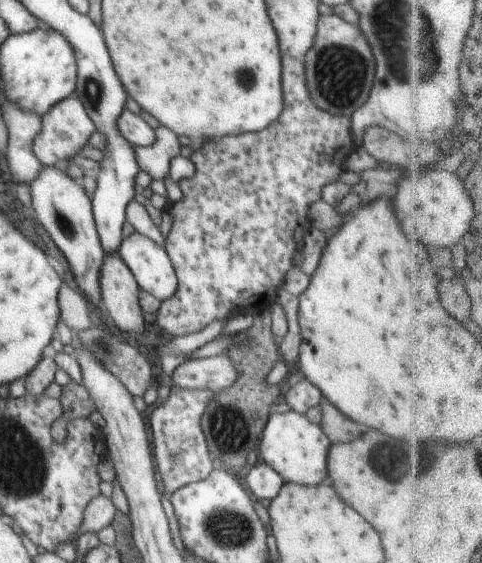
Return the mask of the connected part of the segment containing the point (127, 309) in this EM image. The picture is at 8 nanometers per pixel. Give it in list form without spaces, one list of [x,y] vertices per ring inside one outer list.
[[[118,252],[104,256],[100,269],[102,306],[118,331],[128,334],[130,338],[144,331],[147,318],[140,307],[140,290],[134,275]]]

